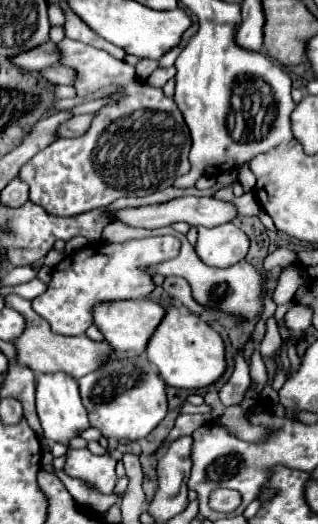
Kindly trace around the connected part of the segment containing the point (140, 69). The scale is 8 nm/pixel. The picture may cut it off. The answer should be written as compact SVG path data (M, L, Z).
M142 59L135 67L135 78L144 81L158 66L159 62L157 60Z

